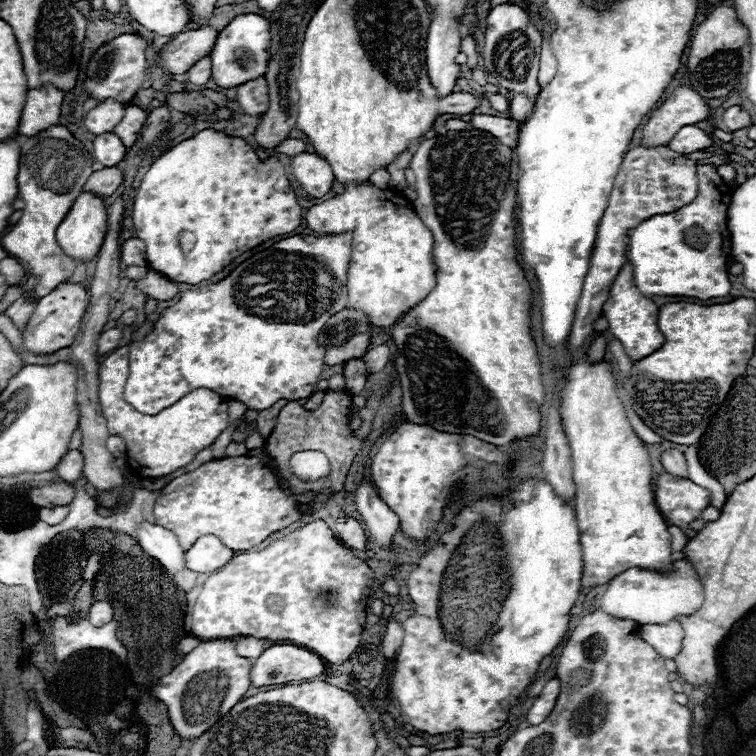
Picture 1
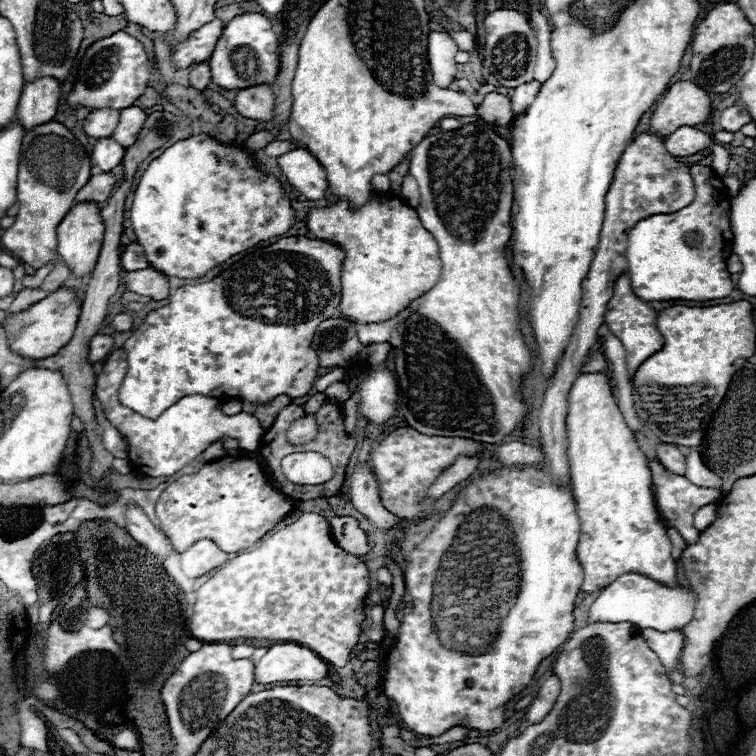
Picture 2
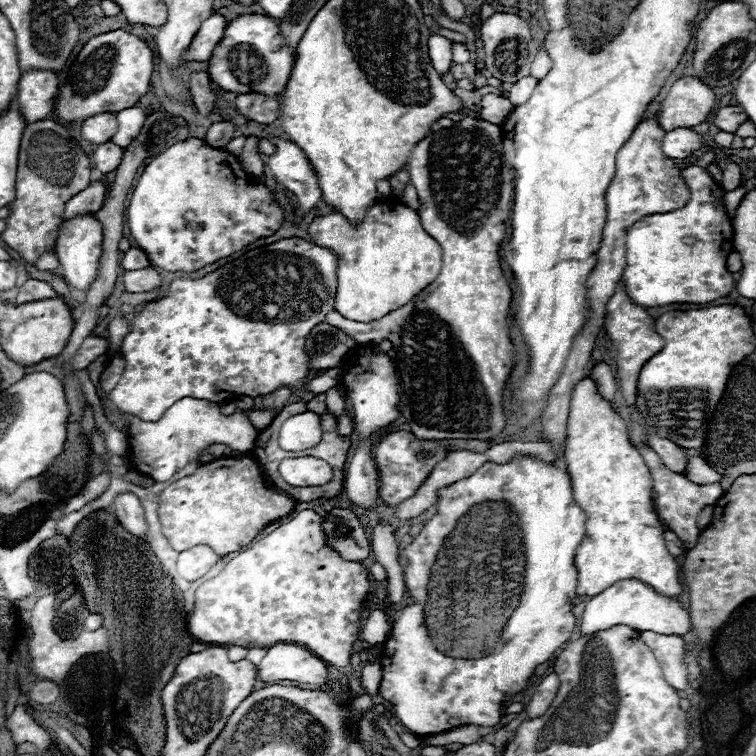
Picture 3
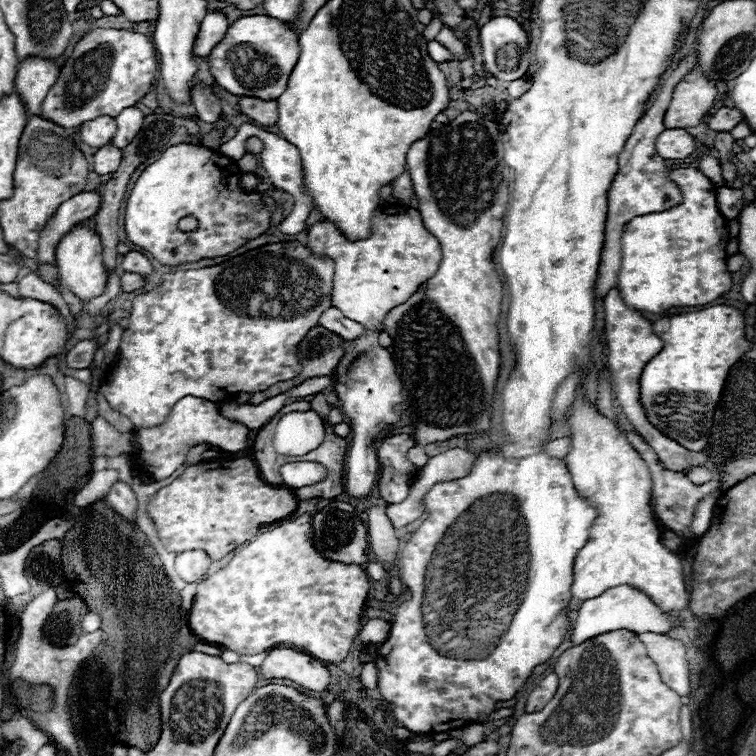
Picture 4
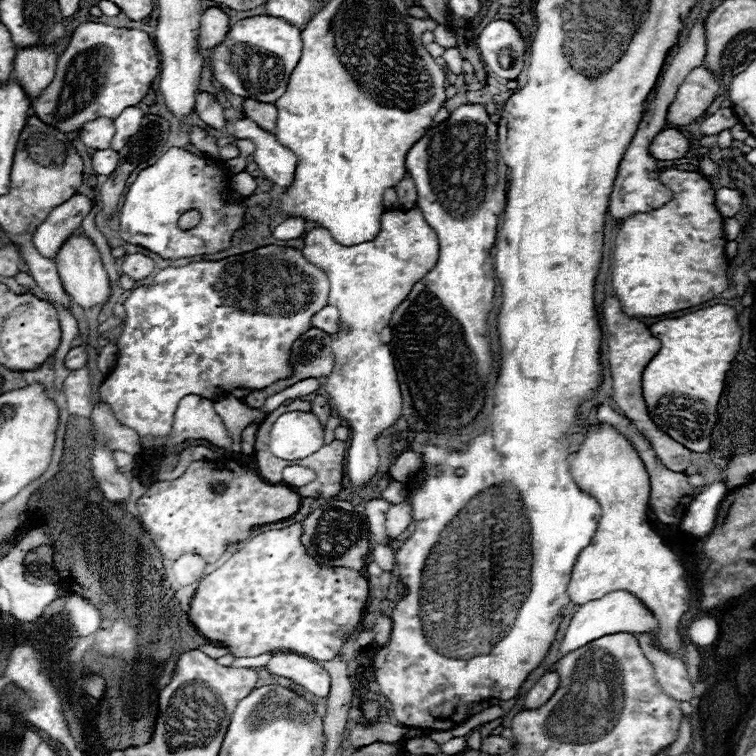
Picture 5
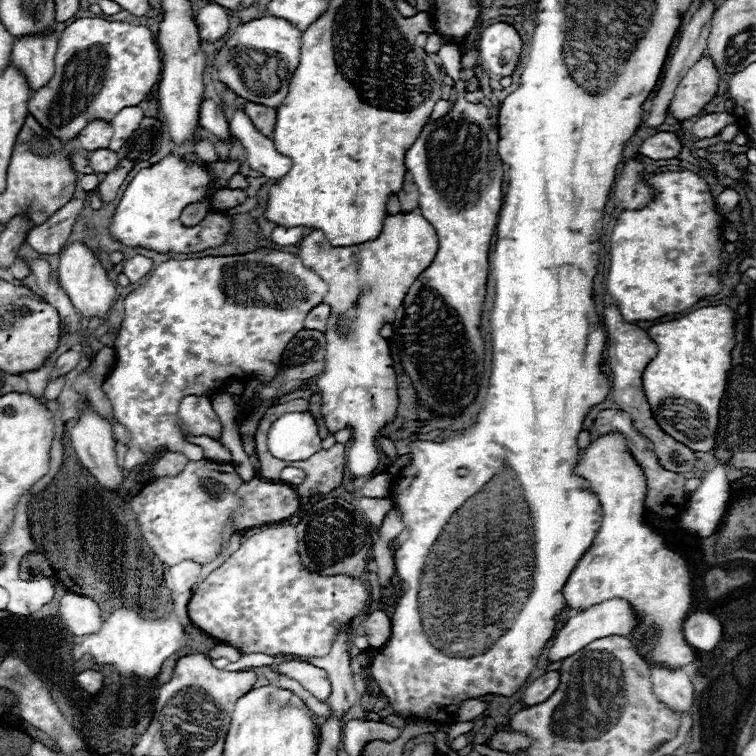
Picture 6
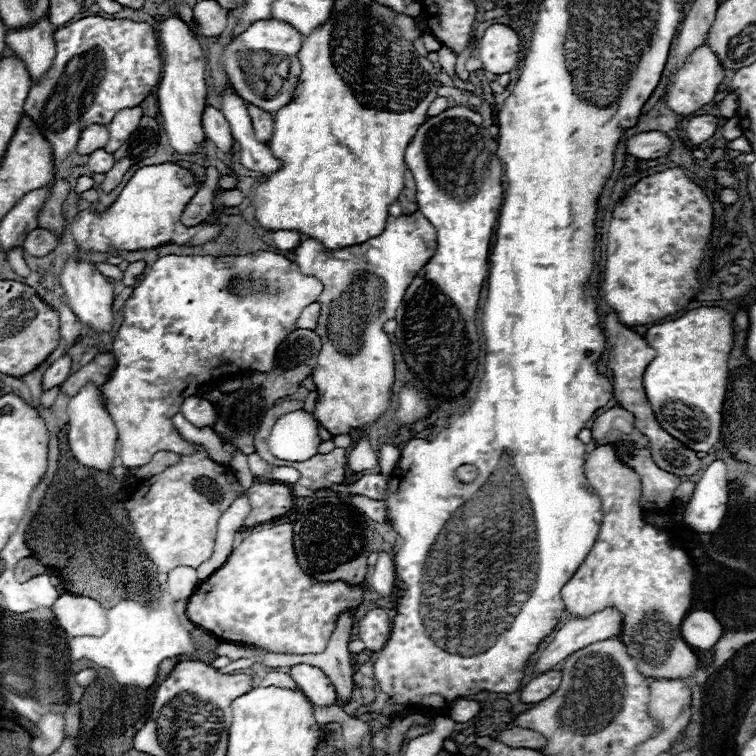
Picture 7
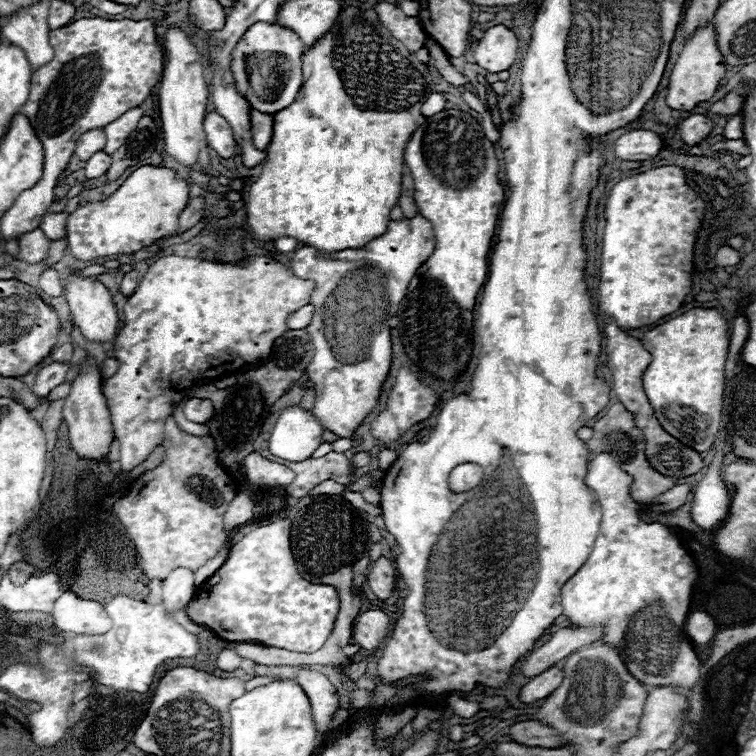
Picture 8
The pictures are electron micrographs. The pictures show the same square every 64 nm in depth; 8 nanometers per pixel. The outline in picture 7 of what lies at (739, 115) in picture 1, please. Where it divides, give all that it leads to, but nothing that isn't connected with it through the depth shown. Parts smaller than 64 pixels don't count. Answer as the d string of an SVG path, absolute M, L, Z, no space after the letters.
M694 116L688 126L686 126L686 132L688 132L688 138L692 144L700 144L704 140L708 140L710 136L714 136L718 124L720 124L722 118L718 116Z

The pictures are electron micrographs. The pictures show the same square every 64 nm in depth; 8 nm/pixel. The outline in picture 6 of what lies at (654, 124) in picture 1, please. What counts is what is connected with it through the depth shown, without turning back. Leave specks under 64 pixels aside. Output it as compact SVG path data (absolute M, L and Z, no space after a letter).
M702 56L702 60L694 64L694 68L690 68L690 72L686 72L678 84L668 112L678 122L698 116L704 106L718 94L718 82L720 74L714 68L712 60L708 56Z

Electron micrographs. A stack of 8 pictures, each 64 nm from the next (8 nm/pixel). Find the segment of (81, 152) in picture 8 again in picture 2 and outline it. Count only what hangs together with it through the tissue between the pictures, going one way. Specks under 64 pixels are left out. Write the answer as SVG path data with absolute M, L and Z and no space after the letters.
M114 108L92 110L84 118L84 132L86 132L86 136L96 138L96 140L112 136L118 120L120 120L120 110L114 110Z

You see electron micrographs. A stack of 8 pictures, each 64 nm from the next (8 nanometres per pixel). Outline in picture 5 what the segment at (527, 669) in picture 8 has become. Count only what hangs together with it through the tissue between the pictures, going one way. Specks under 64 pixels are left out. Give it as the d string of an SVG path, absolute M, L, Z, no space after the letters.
M616 590L616 592L610 592L602 598L598 598L598 600L590 600L578 608L578 612L574 614L574 618L572 618L572 622L564 634L564 640L560 644L560 654L572 652L574 648L580 648L580 646L588 644L590 640L602 638L606 634L616 634L616 632L640 634L640 632L650 632L654 628L658 628L658 620L644 606L644 602L626 590Z

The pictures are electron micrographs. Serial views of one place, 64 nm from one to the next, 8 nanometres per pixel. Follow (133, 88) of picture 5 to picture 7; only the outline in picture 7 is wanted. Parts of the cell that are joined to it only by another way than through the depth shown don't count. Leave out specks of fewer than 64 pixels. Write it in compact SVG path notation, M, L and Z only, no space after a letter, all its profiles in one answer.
M80 18L54 34L56 58L40 84L30 88L24 112L52 144L54 168L74 150L82 130L90 124L110 124L122 108L138 106L160 82L162 58L154 28L148 22Z

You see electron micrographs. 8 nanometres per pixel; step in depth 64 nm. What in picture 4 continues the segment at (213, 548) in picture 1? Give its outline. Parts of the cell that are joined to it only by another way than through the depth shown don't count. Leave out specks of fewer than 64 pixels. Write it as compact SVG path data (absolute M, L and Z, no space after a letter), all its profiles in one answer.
M186 550L176 556L176 574L184 582L198 582L208 572L212 560L204 550Z

